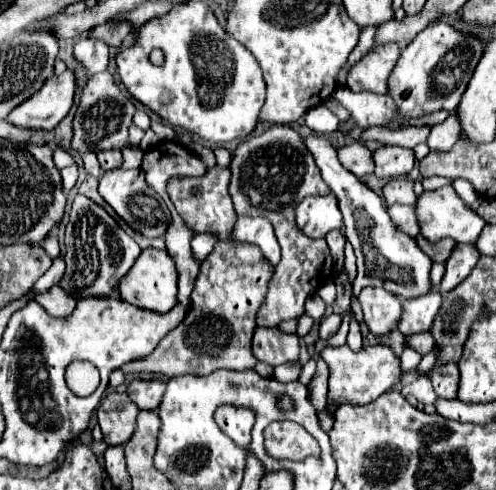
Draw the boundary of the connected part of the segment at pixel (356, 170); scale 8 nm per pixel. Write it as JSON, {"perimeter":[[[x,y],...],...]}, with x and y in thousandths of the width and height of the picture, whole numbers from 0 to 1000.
{"perimeter":[[[708,292],[708,296],[696,296],[679,308],[683,316],[683,329],[688,337],[708,349],[716,361],[736,361],[736,357],[748,357],[752,353],[752,320],[748,320],[748,308],[732,296],[732,292]]]}

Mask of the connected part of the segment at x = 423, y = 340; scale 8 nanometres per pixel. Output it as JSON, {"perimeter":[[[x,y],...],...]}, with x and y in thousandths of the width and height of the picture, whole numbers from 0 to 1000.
{"perimeter":[[[845,680],[845,684],[821,684],[817,704],[837,712],[845,724],[861,724],[873,712],[873,688],[869,680]]]}

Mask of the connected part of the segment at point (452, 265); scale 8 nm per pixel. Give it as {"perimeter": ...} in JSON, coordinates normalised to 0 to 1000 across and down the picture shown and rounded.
{"perimeter":[[[917,500],[913,516],[897,537],[897,561],[889,573],[889,598],[917,590],[962,541],[966,512],[954,500]]]}

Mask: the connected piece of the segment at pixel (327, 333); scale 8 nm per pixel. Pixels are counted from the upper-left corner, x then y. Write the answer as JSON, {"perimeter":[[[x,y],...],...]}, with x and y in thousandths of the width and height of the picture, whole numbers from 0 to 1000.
{"perimeter":[[[667,639],[663,647],[655,647],[655,651],[647,655],[643,688],[647,688],[647,692],[663,692],[663,688],[683,671],[683,663],[688,663],[688,647],[675,643],[675,639]]]}

